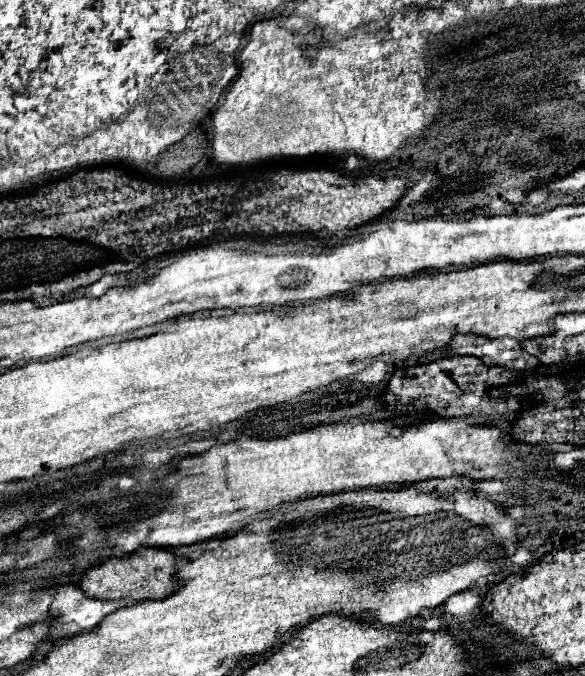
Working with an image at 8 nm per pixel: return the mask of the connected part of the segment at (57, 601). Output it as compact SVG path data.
M60 584L56 586L54 594L54 606L50 608L50 614L56 624L68 624L68 630L72 634L82 630L92 630L96 624L100 624L108 614L116 612L124 604L134 604L136 600L120 600L120 602L104 602L86 596L80 588L72 584Z

